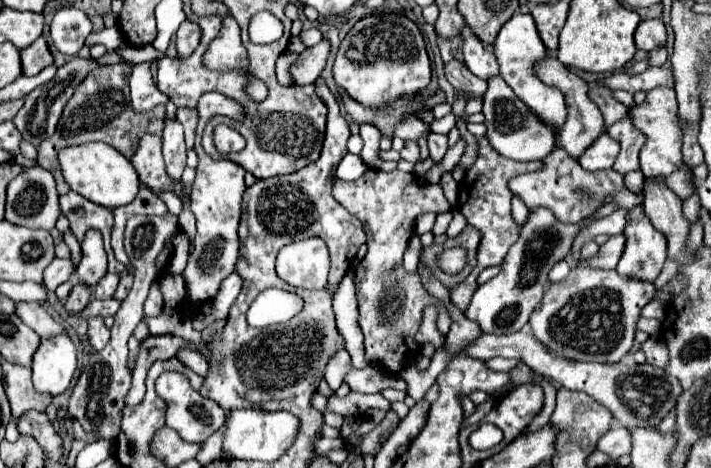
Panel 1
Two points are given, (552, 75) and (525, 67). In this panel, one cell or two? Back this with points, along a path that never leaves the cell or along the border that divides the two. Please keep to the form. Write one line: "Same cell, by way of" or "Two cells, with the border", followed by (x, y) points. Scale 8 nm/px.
Two cells, with the border (549, 55), (536, 66), (536, 72), (541, 81), (544, 81), (547, 85), (555, 86), (563, 92), (566, 101), (566, 119), (561, 130), (558, 132)

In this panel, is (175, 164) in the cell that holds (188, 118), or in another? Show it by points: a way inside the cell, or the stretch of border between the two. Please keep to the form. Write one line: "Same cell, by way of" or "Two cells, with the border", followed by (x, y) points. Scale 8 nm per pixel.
Two cells, with the border (176, 119), (183, 126), (184, 140), (186, 143), (186, 148), (188, 150)

